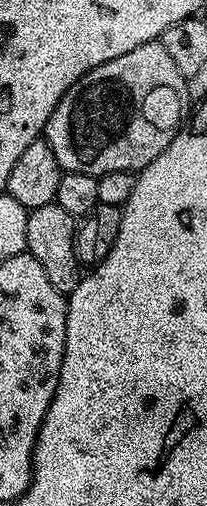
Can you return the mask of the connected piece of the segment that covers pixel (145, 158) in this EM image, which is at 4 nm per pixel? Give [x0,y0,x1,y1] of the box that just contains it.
[46,41,187,177]

